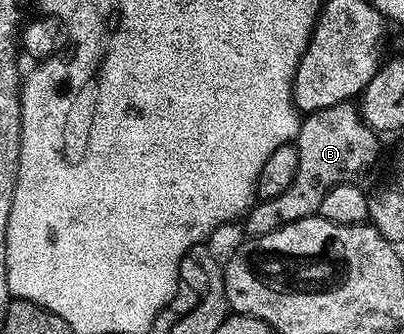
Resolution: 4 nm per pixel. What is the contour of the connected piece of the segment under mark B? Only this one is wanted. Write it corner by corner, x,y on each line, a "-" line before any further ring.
345,102
309,112
300,121
300,132
294,141
298,149
298,174
282,194
269,200
260,200
243,221
249,237
270,234
287,224
307,216
315,216
322,206
322,198
339,184
355,181
380,156
381,137
360,115
355,103

